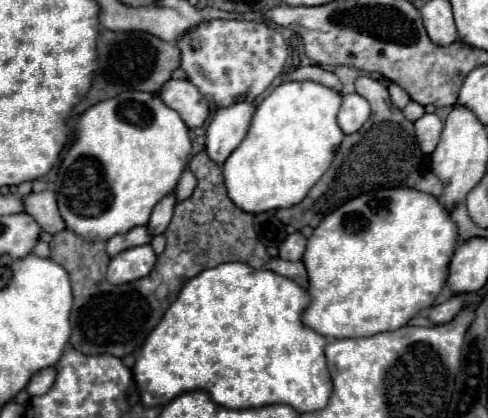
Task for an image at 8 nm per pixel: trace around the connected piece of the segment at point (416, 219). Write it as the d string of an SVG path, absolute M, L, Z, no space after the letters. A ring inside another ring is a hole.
M391 187L351 199L329 213L309 237L303 263L309 273L311 305L303 313L303 323L327 339L369 337L407 325L415 313L435 303L447 281L449 261L457 245L457 223L429 193L413 187Z

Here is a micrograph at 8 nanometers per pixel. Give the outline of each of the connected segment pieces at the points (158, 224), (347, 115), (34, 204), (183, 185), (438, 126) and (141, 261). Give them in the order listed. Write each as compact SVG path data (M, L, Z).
M167 195L165 199L161 199L161 201L155 205L155 209L153 209L153 213L151 213L151 219L149 219L149 223L145 225L151 237L161 235L161 233L167 229L169 221L171 221L171 217L173 217L173 207L175 207L175 195Z
M351 93L351 95L343 95L343 105L339 109L337 123L343 133L353 133L363 127L369 115L371 115L369 101L357 93Z
M45 189L41 193L31 193L25 197L25 211L37 219L43 231L55 235L65 229L65 223L59 215L55 193Z
M187 168L185 169L181 174L181 177L178 181L177 187L176 187L176 198L177 202L182 202L186 199L188 199L194 189L195 185L197 184L197 179L193 173Z
M425 113L421 119L415 121L415 135L417 135L419 147L425 155L435 151L439 137L441 137L441 131L443 131L443 123L435 113L431 113L431 115Z
M151 245L127 249L111 259L109 269L107 269L107 281L113 285L133 283L141 277L147 277L155 261L157 261L157 255L153 253Z

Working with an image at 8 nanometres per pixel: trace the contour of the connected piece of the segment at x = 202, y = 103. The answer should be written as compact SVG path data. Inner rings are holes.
M171 79L161 89L161 99L167 107L173 107L187 123L187 127L201 127L209 115L209 101L199 93L199 89L187 79Z

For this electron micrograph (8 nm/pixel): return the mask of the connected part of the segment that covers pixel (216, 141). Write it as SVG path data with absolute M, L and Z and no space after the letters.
M237 101L217 111L205 137L205 151L209 151L209 157L213 161L223 163L231 155L231 151L243 141L249 131L253 113L255 103L249 101Z

